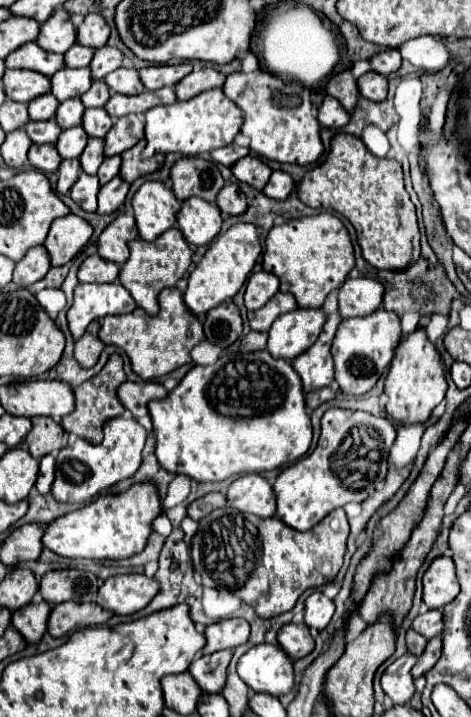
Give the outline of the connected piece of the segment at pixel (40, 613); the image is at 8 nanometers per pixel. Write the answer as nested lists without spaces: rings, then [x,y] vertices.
[[[45,601],[29,603],[13,613],[11,625],[25,637],[27,643],[39,643],[47,631],[49,611],[51,611],[51,605]]]

